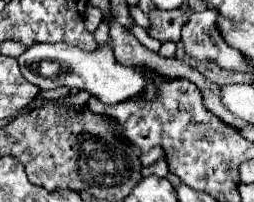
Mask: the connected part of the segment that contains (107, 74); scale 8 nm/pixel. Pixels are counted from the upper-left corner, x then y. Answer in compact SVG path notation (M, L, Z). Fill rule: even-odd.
M34 43L18 57L18 63L20 63L22 75L30 83L38 85L40 89L54 89L58 85L68 85L68 87L76 87L76 89L88 91L90 95L98 97L102 103L108 103L108 105L138 97L144 91L144 85L146 85L146 79L140 73L140 69L120 65L114 59L114 53L112 53L110 47L98 47L96 51L88 53L88 51L82 51L82 49L78 49L74 45L68 45L68 43ZM40 61L56 61L56 63L60 63L60 73L56 77L52 77L52 79L42 77L38 73Z

